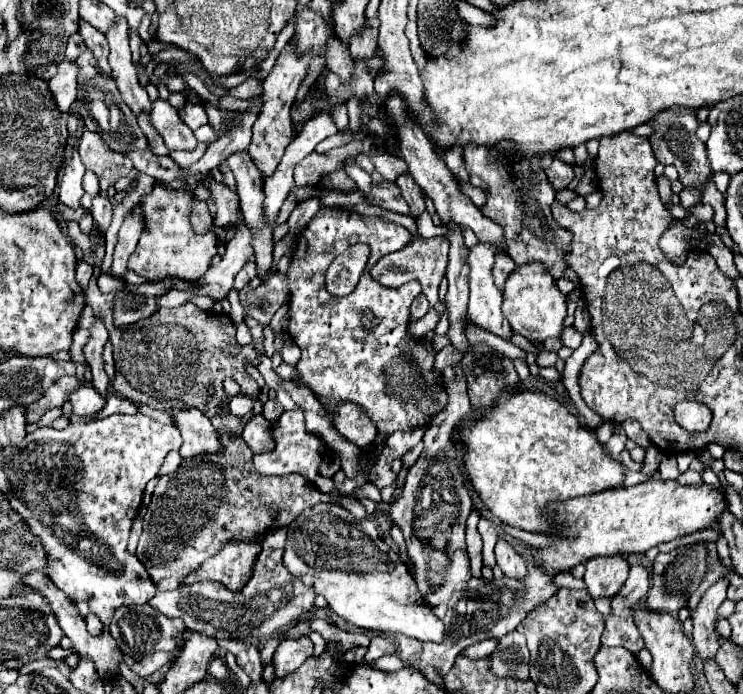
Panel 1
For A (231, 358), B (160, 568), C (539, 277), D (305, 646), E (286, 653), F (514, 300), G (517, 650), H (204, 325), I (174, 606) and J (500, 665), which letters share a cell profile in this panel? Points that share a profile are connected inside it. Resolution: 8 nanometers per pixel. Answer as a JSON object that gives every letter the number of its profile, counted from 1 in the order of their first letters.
{"A":1,"B":2,"C":3,"D":4,"E":4,"F":3,"G":5,"H":1,"I":6,"J":5}

